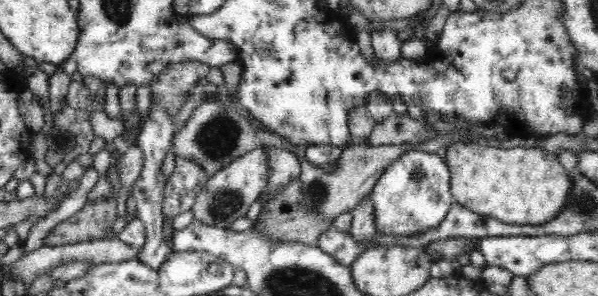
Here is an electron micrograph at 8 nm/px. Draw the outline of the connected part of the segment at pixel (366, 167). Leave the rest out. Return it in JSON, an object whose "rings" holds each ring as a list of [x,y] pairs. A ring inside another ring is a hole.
{"rings":[[[255,129],[255,132],[258,134],[258,139],[262,146],[286,150],[298,156],[300,165],[302,165],[299,177],[299,181],[302,183],[302,198],[300,198],[298,205],[300,205],[300,208],[306,209],[306,211],[313,212],[313,214],[321,214],[321,216],[327,218],[327,220],[332,221],[336,220],[340,214],[354,211],[373,193],[376,181],[384,174],[388,166],[390,166],[392,162],[396,162],[398,158],[404,156],[406,152],[413,150],[414,147],[412,143],[376,147],[364,144],[353,144],[343,150],[338,160],[338,166],[336,166],[332,172],[324,172],[323,169],[312,165],[308,159],[306,159],[306,147],[294,145],[276,133],[265,132],[262,129]]]}

